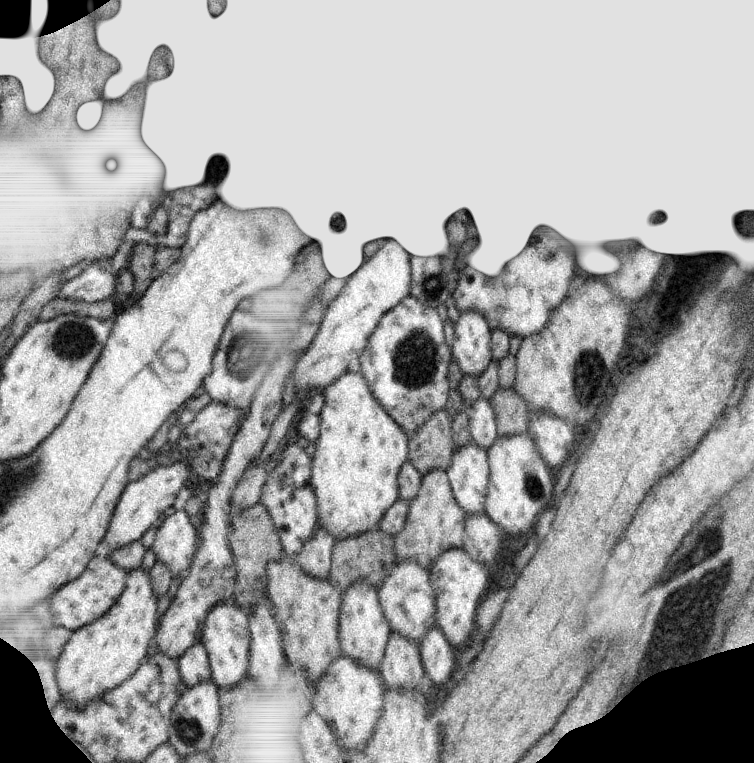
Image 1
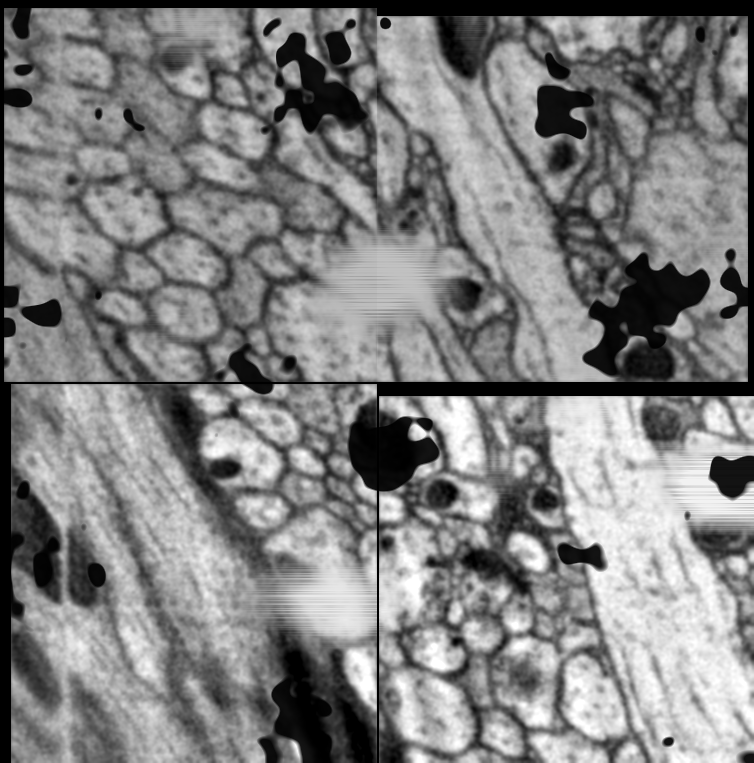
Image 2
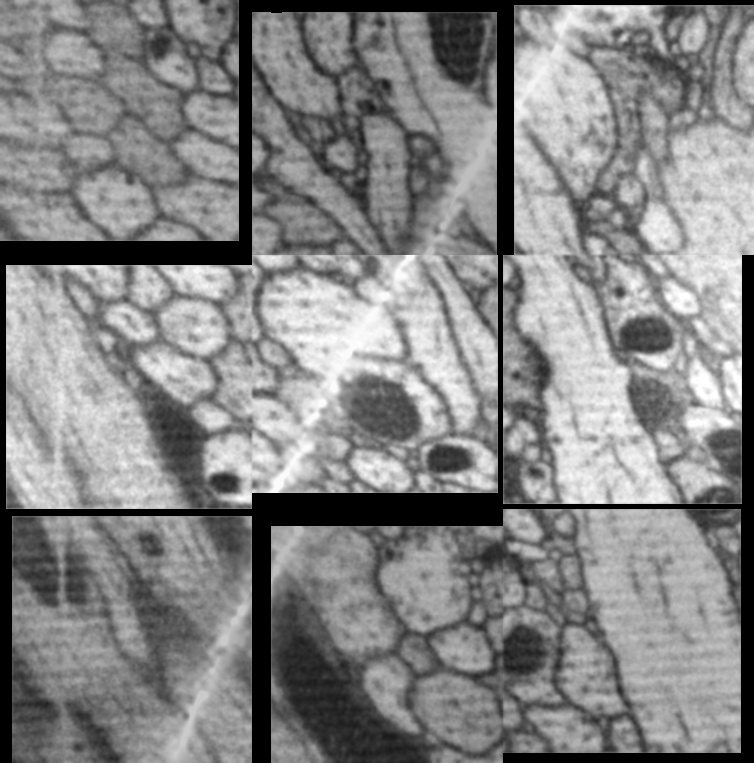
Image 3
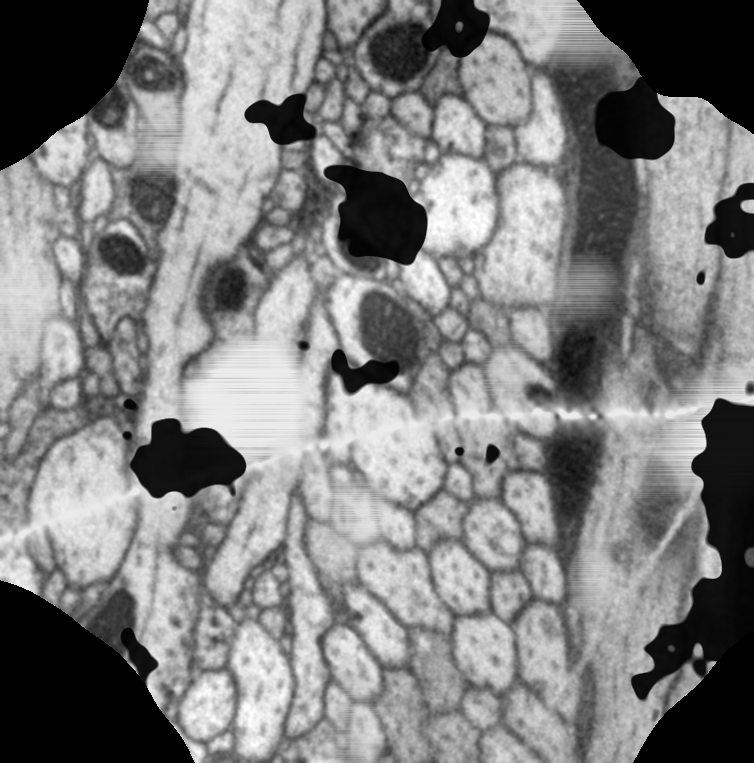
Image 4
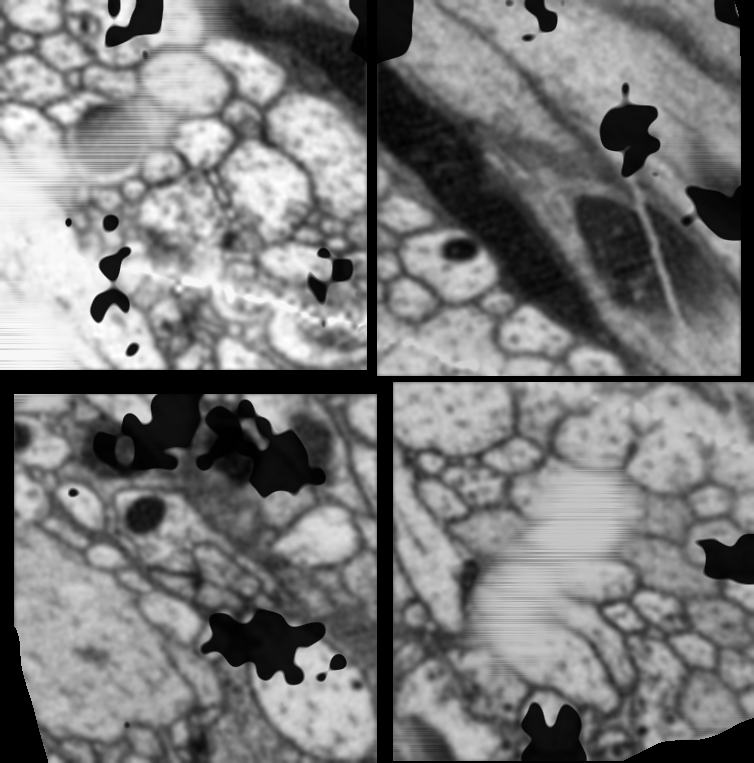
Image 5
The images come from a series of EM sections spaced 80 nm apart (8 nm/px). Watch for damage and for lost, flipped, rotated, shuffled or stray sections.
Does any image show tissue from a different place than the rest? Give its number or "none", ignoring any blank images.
none

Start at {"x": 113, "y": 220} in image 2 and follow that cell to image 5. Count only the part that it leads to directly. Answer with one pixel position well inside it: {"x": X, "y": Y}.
{"x": 661, "y": 463}

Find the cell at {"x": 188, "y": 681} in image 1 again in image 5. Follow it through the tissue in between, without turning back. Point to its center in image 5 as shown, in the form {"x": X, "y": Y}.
{"x": 620, "y": 615}

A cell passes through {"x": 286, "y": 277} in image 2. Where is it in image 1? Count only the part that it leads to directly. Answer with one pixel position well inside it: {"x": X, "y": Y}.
{"x": 314, "y": 558}

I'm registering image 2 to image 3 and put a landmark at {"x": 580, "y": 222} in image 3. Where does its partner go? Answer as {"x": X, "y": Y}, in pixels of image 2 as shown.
{"x": 559, "y": 240}

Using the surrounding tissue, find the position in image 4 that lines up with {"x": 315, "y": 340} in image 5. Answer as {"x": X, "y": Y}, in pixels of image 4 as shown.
{"x": 356, "y": 319}

